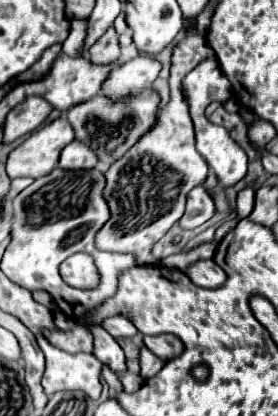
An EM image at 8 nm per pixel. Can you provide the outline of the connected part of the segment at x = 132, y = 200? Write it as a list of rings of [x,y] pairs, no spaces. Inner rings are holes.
[[[190,34],[174,46],[170,68],[172,100],[168,108],[160,110],[156,126],[104,174],[108,180],[104,194],[112,210],[112,220],[96,236],[100,250],[130,252],[138,256],[138,264],[150,264],[150,234],[166,234],[170,224],[178,222],[178,212],[186,212],[188,192],[206,182],[208,164],[194,148],[194,128],[180,82],[198,62],[212,54],[212,48],[200,34]]]

